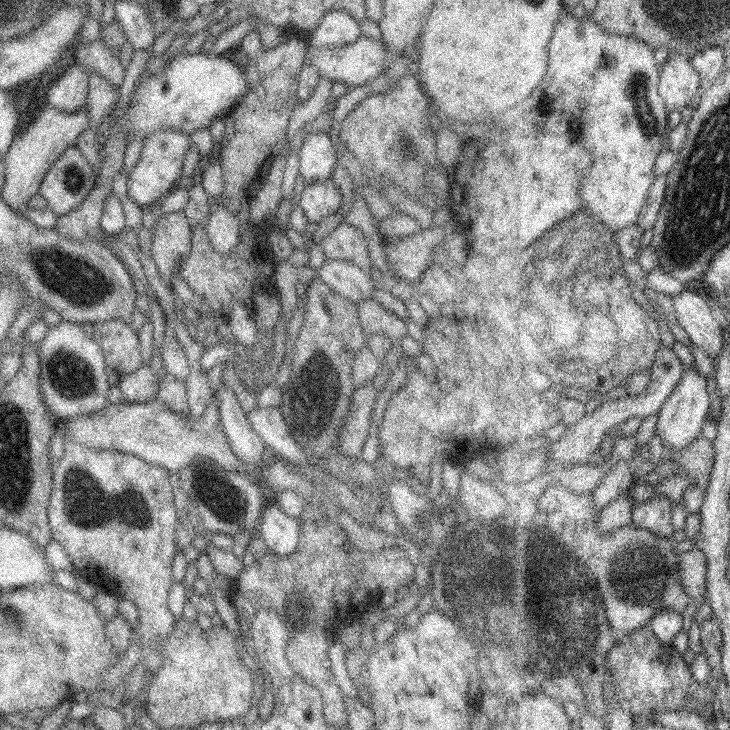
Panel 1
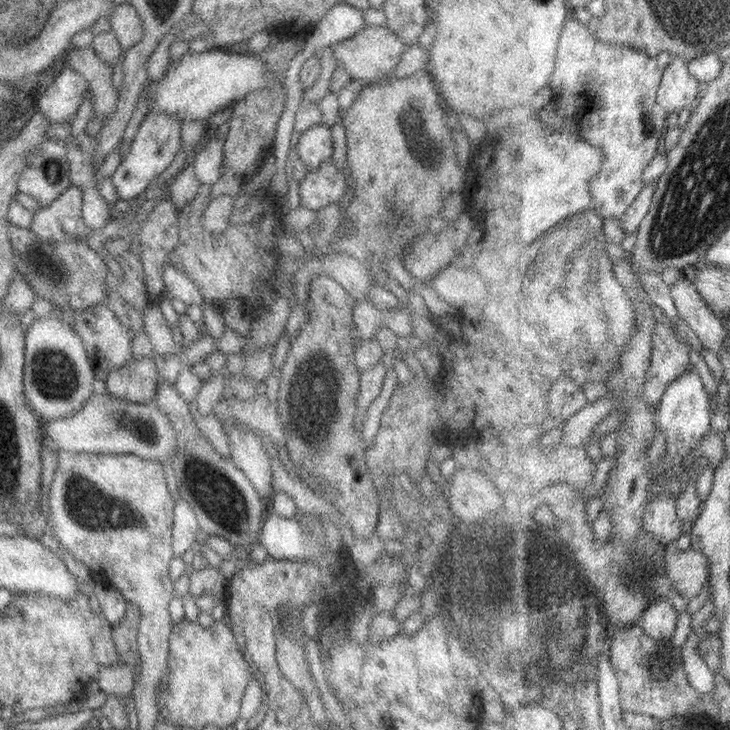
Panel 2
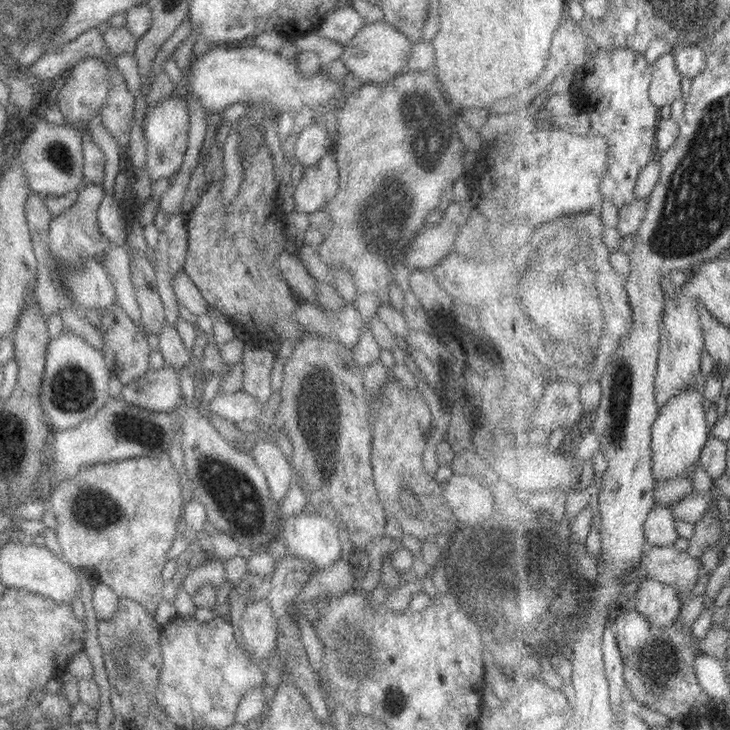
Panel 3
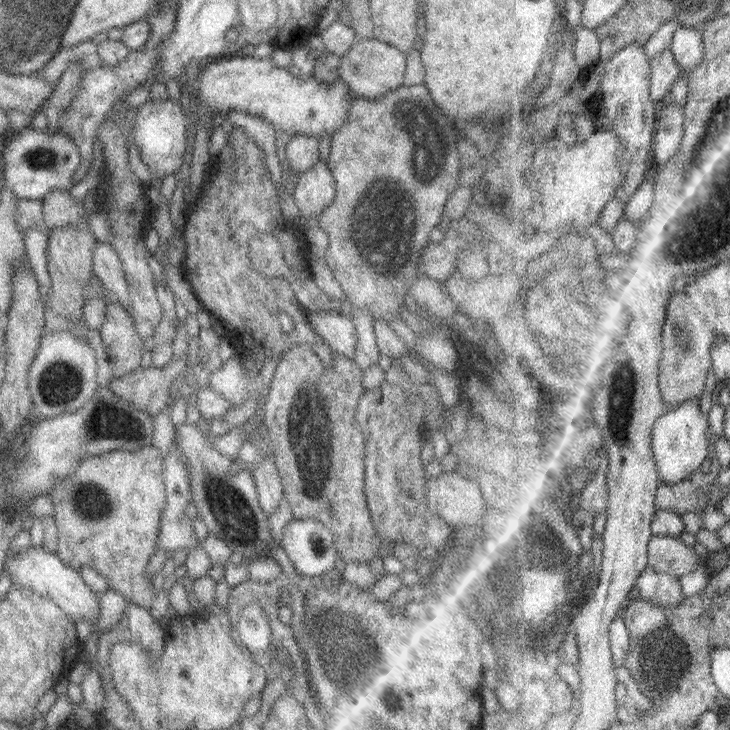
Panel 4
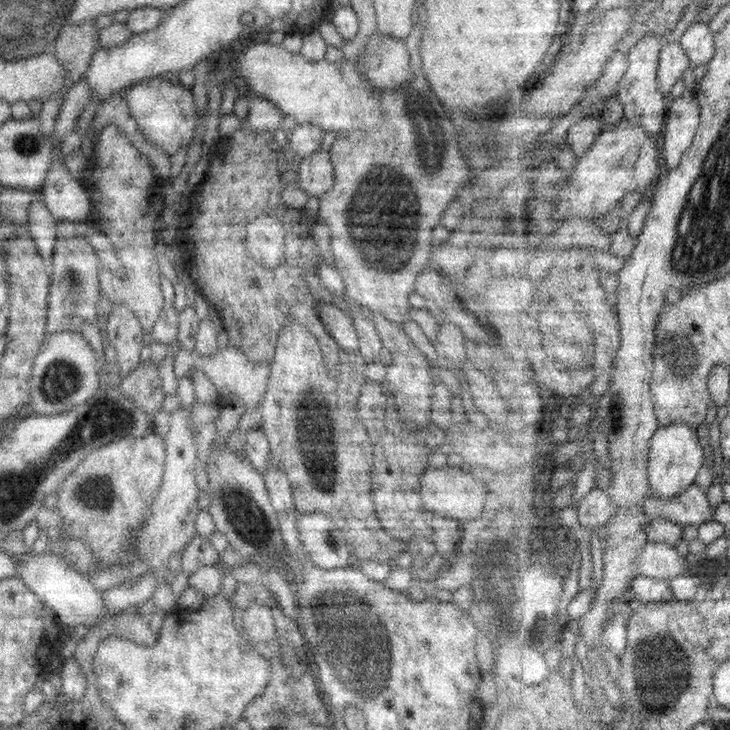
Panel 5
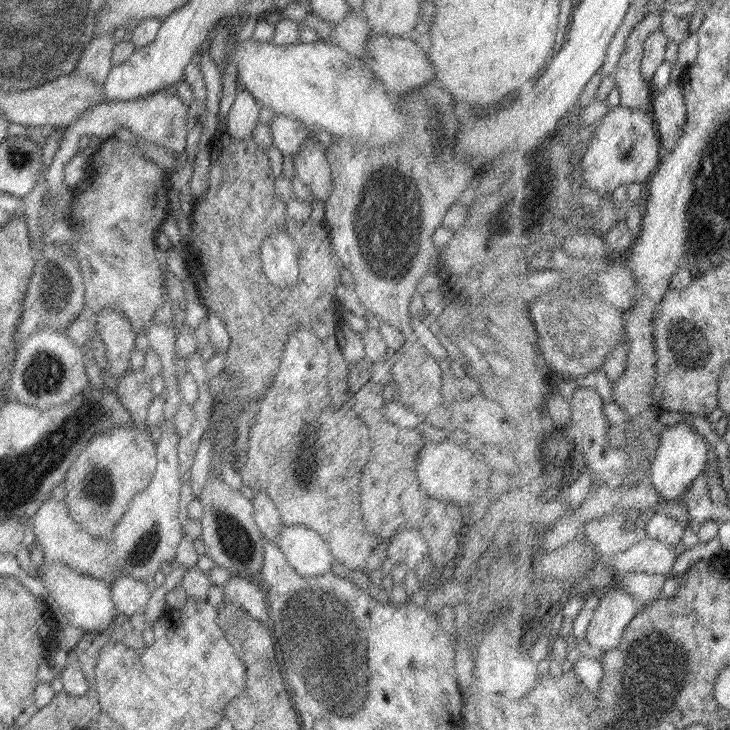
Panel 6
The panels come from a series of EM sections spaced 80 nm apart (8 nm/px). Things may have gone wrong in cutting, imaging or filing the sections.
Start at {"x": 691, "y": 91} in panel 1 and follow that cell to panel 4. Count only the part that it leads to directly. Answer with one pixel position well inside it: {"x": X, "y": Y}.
{"x": 666, "y": 70}

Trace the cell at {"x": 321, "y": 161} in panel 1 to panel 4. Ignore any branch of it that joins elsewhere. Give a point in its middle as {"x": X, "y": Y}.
{"x": 301, "y": 152}

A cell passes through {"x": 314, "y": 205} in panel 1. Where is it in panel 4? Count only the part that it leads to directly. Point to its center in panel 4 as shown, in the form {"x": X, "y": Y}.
{"x": 314, "y": 191}

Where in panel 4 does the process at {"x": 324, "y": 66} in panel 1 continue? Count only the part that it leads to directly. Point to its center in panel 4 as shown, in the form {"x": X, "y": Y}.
{"x": 370, "y": 68}

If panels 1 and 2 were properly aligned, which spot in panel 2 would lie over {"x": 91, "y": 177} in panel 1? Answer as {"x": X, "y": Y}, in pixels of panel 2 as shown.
{"x": 75, "y": 175}

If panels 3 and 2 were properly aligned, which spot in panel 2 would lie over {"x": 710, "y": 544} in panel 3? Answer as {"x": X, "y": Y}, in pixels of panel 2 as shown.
{"x": 713, "y": 542}

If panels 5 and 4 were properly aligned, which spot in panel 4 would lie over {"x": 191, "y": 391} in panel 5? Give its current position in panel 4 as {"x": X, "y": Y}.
{"x": 189, "y": 399}

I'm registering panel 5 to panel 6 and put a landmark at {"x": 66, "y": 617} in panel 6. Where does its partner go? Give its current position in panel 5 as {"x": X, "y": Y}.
{"x": 62, "y": 617}

